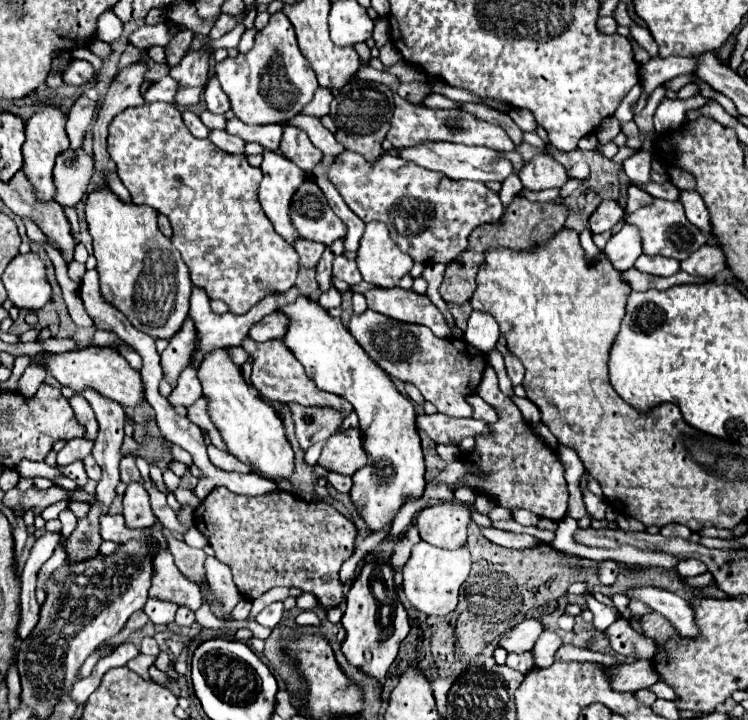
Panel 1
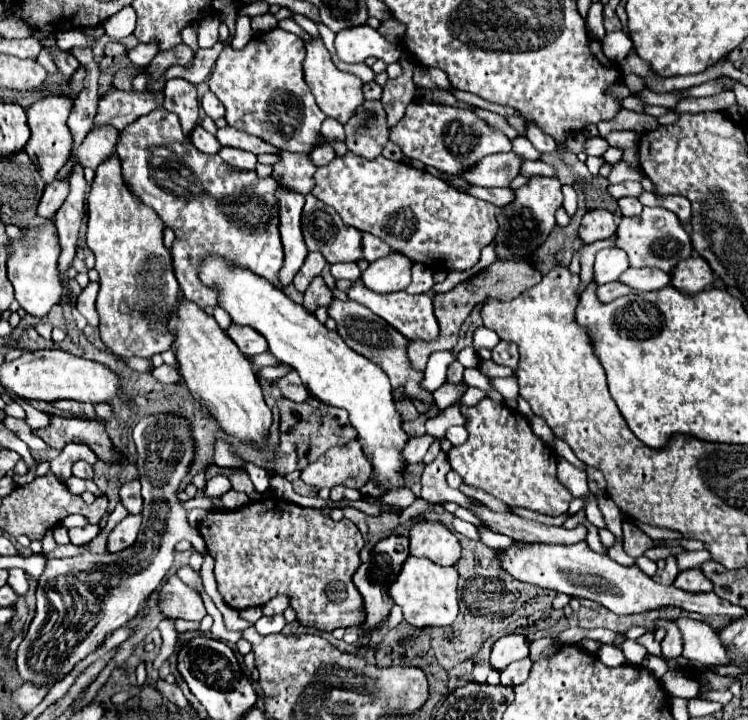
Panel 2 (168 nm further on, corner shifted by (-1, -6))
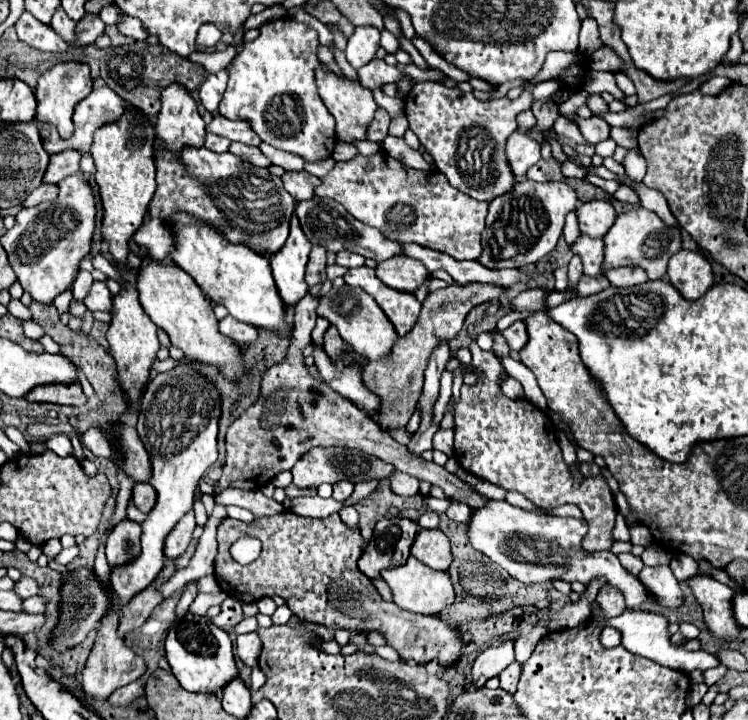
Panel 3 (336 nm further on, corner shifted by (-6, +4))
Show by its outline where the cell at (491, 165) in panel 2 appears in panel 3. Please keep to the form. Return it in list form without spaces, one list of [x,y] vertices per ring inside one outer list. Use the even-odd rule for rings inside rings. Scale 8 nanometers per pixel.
[[[516,130],[506,142],[506,158],[516,178],[526,176],[528,168],[540,160],[540,146],[524,132]]]

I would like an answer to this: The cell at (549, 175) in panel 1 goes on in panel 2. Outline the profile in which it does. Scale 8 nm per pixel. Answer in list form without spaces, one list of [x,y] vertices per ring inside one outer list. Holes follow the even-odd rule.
[[[533,176],[525,186],[515,190],[515,198],[509,206],[503,206],[497,210],[497,234],[493,238],[495,242],[495,254],[499,260],[511,260],[511,258],[527,258],[531,256],[541,242],[547,240],[555,226],[555,212],[563,204],[563,192],[561,182],[557,178],[547,176]]]

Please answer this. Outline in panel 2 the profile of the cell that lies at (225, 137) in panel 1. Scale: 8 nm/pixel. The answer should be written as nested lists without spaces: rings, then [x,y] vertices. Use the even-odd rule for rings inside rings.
[[[223,148],[219,152],[219,156],[227,164],[231,164],[231,166],[235,166],[239,170],[255,170],[255,164],[257,164],[257,156],[255,154],[249,154],[245,150],[237,150],[237,148]]]

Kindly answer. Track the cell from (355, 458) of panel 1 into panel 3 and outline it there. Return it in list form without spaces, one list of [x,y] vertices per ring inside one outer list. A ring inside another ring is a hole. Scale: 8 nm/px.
[[[312,448],[306,452],[292,468],[294,474],[294,484],[300,488],[318,488],[322,482],[336,484],[340,480],[350,480],[350,482],[362,482],[370,478],[386,478],[394,472],[394,466],[388,462],[382,462],[376,456],[370,456],[362,450],[352,450],[352,448]]]

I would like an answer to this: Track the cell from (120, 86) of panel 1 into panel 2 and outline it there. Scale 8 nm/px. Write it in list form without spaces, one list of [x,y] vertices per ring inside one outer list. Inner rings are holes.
[[[101,126],[101,130],[89,132],[83,144],[71,154],[69,162],[59,170],[57,178],[59,180],[69,178],[75,164],[81,164],[83,168],[89,168],[89,166],[95,168],[105,160],[105,156],[111,156],[115,152],[115,144],[117,144],[117,132],[113,128]]]

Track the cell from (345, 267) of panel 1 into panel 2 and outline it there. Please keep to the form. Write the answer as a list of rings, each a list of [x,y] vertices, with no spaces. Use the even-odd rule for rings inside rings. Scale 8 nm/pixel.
[[[341,262],[341,264],[333,264],[331,266],[331,274],[333,278],[347,278],[347,280],[359,280],[361,278],[361,270],[355,262]]]

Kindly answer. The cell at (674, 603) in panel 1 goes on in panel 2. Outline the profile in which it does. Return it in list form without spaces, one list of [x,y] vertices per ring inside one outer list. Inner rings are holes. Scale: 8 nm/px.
[[[677,618],[675,624],[683,634],[683,656],[689,660],[697,660],[709,666],[727,666],[731,660],[721,638],[711,630],[709,624],[691,620],[691,618]]]

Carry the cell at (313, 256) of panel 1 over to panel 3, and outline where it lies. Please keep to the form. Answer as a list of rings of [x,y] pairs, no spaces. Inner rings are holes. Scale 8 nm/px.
[[[322,246],[312,248],[304,280],[308,286],[316,286],[326,280],[326,248],[322,248]]]

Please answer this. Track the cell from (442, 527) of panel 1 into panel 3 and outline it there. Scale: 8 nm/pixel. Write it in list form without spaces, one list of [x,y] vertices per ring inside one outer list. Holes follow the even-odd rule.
[[[440,528],[420,530],[412,544],[412,554],[430,568],[448,570],[452,564],[450,540],[446,540],[446,534]]]

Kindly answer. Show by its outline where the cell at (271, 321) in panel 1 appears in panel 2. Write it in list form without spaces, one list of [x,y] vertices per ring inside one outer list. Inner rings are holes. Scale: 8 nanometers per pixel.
[[[231,324],[225,332],[227,332],[227,336],[237,344],[237,348],[239,348],[245,356],[257,356],[257,354],[267,352],[267,342],[265,342],[265,338],[261,338],[261,334],[257,334],[255,330],[249,330],[247,326]]]

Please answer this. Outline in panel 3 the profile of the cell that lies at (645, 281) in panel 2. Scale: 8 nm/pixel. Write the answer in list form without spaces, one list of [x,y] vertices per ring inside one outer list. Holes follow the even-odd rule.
[[[612,268],[610,272],[606,272],[606,278],[610,280],[612,286],[620,286],[620,288],[636,286],[650,280],[646,272],[642,272],[642,268]]]

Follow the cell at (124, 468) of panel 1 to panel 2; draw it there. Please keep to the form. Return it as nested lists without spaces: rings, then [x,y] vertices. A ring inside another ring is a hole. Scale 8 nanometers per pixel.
[[[137,480],[127,482],[121,488],[119,496],[121,496],[121,504],[127,508],[129,514],[139,514],[141,512],[141,506],[143,506],[143,502],[141,502],[141,484]]]

